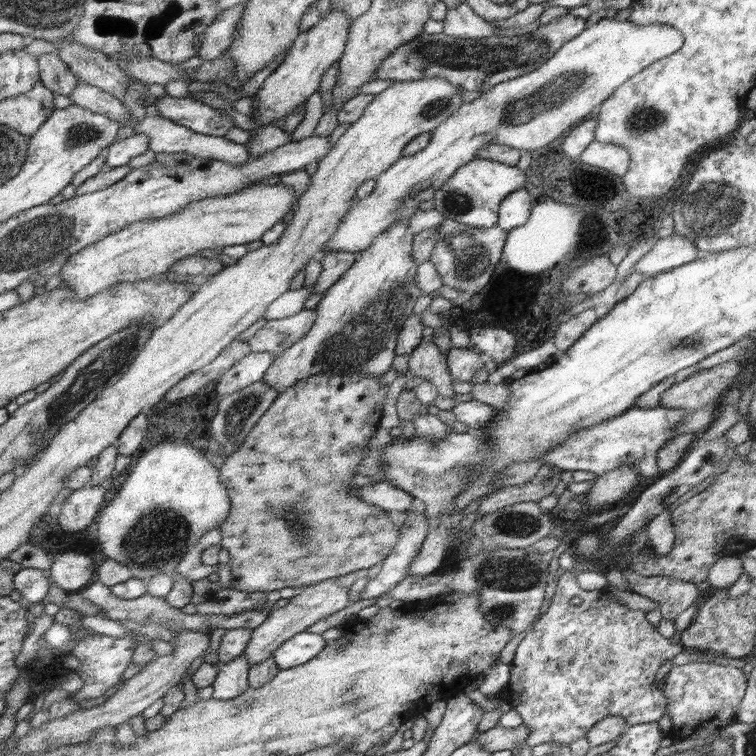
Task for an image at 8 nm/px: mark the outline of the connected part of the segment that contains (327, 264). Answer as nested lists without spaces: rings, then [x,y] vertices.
[[[325,252],[321,254],[320,262],[322,264],[322,272],[314,284],[312,292],[325,292],[327,288],[330,288],[346,270],[352,267],[352,264],[356,262],[357,252]]]

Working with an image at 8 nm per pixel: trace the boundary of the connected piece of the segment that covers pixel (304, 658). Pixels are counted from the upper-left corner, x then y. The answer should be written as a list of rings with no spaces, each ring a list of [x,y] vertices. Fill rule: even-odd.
[[[307,630],[299,632],[273,652],[274,662],[280,670],[308,663],[316,655],[321,654],[327,642],[321,634],[314,634]]]

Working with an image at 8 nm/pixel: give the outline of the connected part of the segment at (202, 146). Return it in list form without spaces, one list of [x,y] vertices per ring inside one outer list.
[[[148,114],[143,120],[136,124],[135,131],[138,134],[144,133],[148,135],[148,139],[150,139],[148,149],[153,150],[155,153],[183,152],[197,157],[206,157],[207,159],[223,160],[233,165],[246,163],[248,157],[250,157],[246,145],[234,143],[225,137],[198,134],[186,128],[186,126],[172,122],[162,116]]]

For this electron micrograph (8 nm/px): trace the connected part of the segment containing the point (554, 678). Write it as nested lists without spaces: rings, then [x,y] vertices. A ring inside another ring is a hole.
[[[566,571],[558,580],[555,594],[546,613],[534,627],[523,635],[514,652],[510,666],[507,699],[512,709],[528,726],[528,744],[532,747],[550,742],[570,744],[584,738],[590,728],[606,716],[625,718],[630,725],[657,722],[666,713],[666,694],[654,686],[658,668],[664,660],[684,652],[678,643],[672,644],[666,636],[654,630],[646,618],[648,612],[632,610],[620,604],[617,597],[602,590],[580,588],[576,576]],[[572,598],[582,599],[580,605],[570,604]]]

